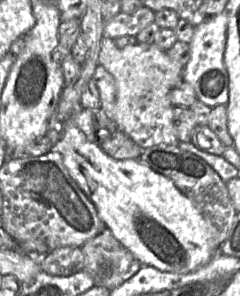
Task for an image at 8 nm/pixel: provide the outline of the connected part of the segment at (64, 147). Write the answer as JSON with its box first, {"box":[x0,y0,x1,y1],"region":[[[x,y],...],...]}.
{"box":[54,126,217,274],"region":[[[61,126],[61,136],[58,143],[54,147],[54,150],[56,150],[62,155],[64,166],[67,168],[70,176],[77,183],[79,188],[94,204],[97,214],[101,221],[104,223],[105,228],[109,229],[114,235],[114,237],[127,250],[129,250],[142,265],[152,266],[163,272],[186,274],[206,264],[217,253],[217,246],[214,242],[214,234],[212,232],[212,227],[206,222],[203,215],[195,206],[195,204],[188,197],[182,194],[180,190],[175,186],[173,181],[168,177],[153,171],[139,159],[117,160],[110,157],[101,149],[98,143],[89,141],[86,138],[85,134],[76,126],[64,127],[63,130]]]}

